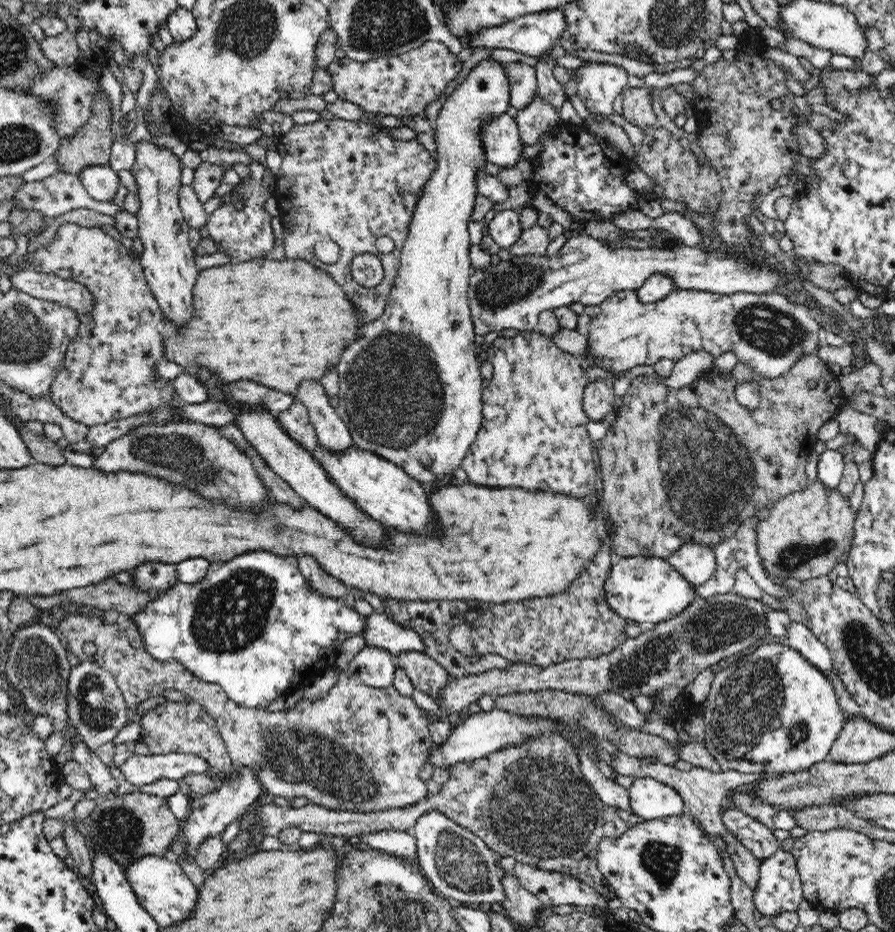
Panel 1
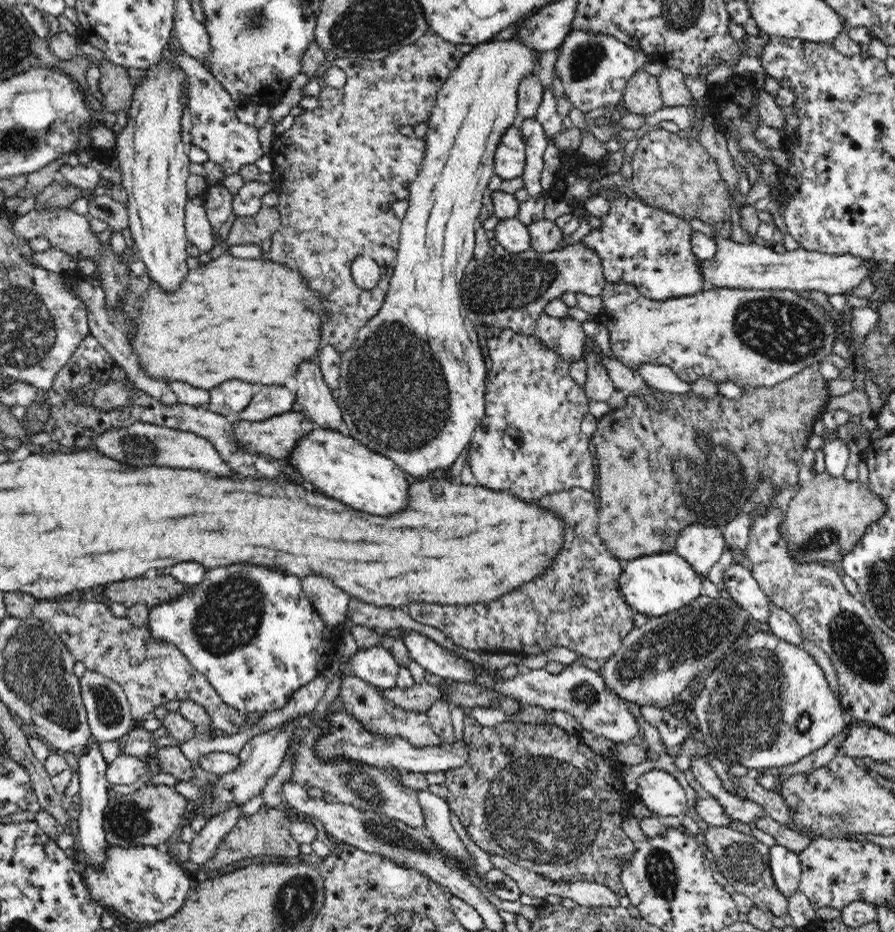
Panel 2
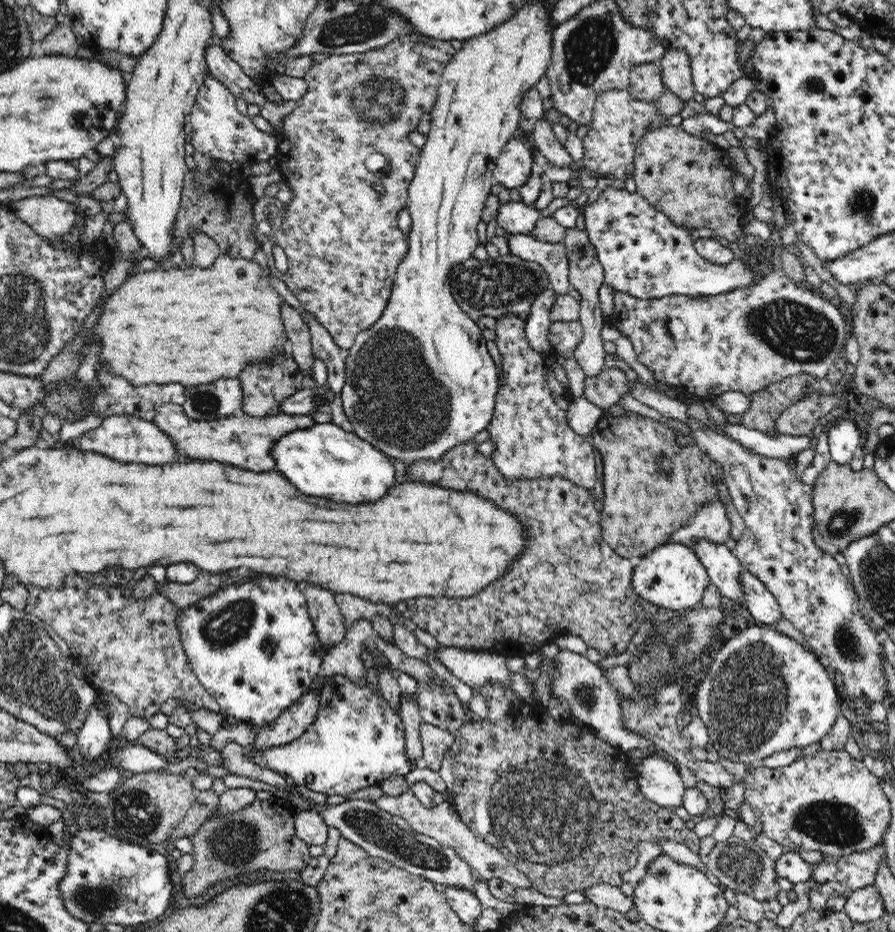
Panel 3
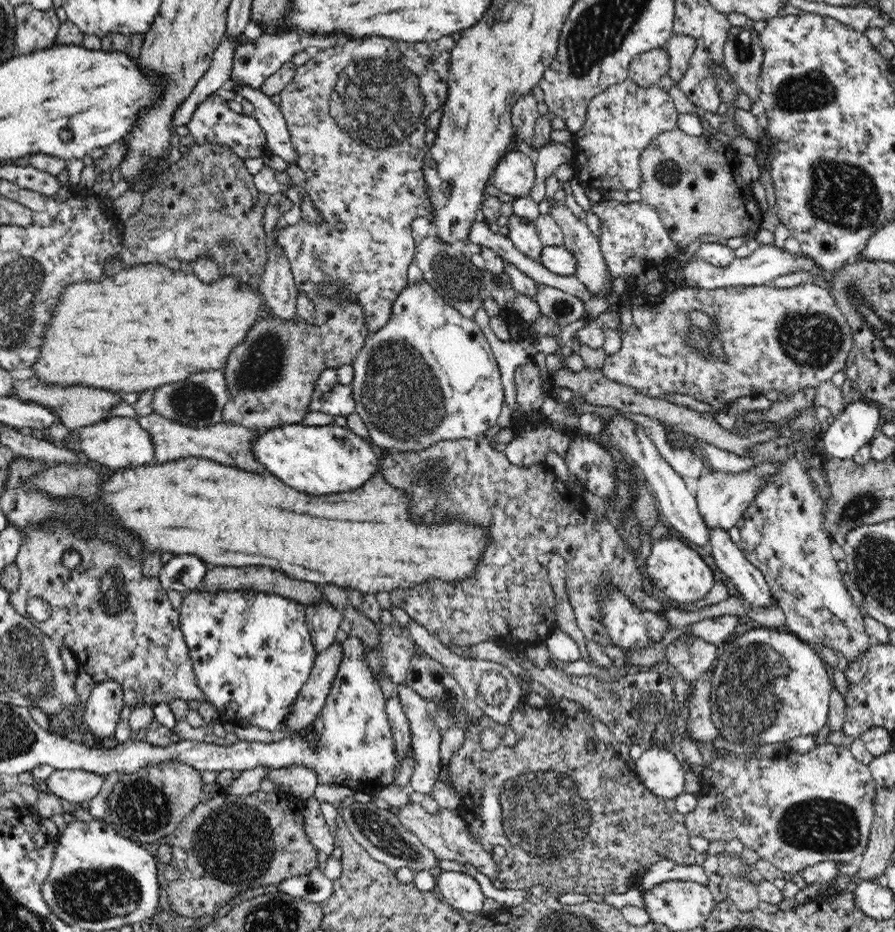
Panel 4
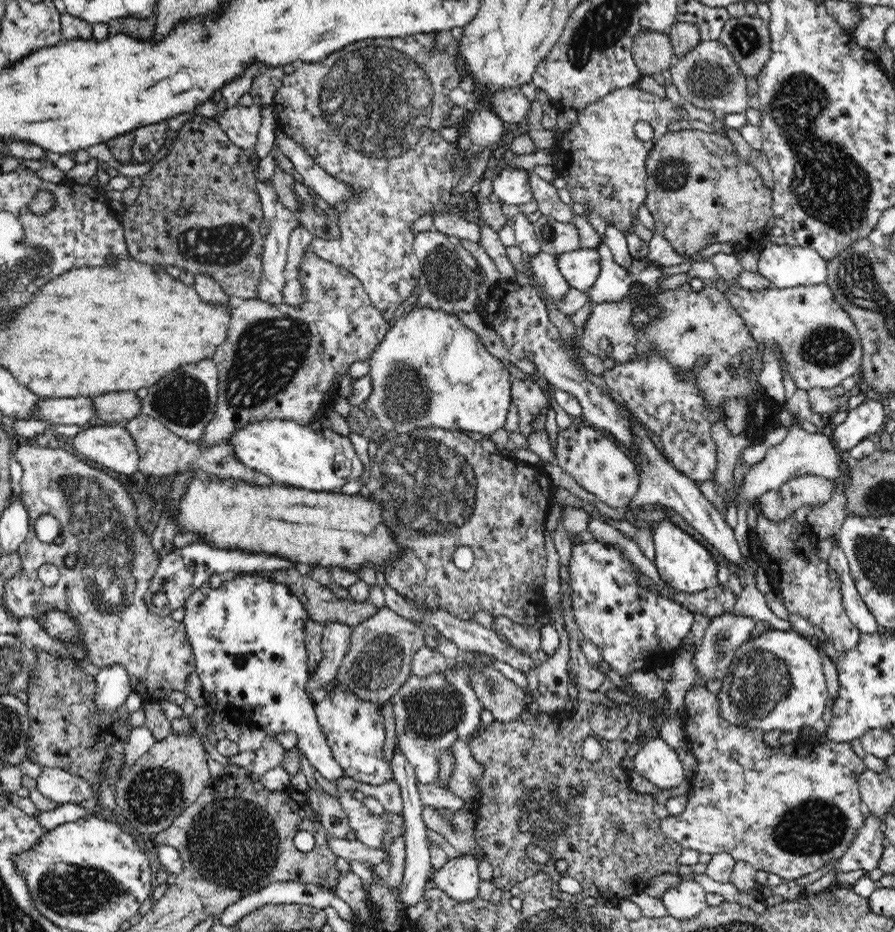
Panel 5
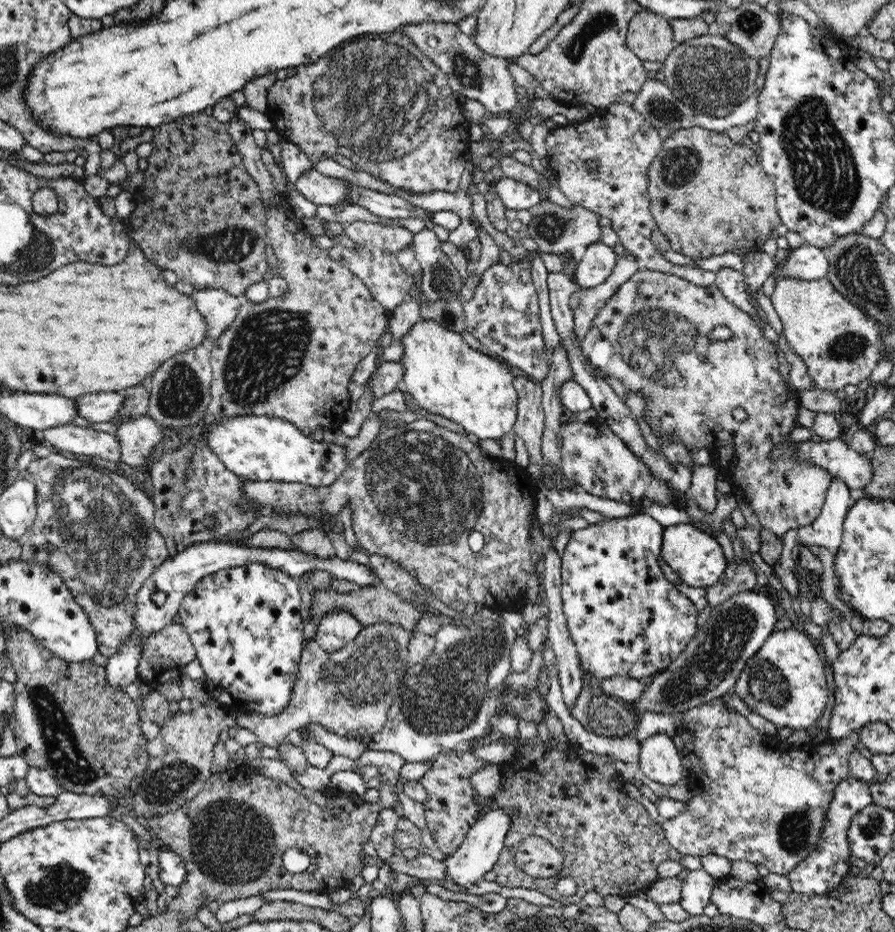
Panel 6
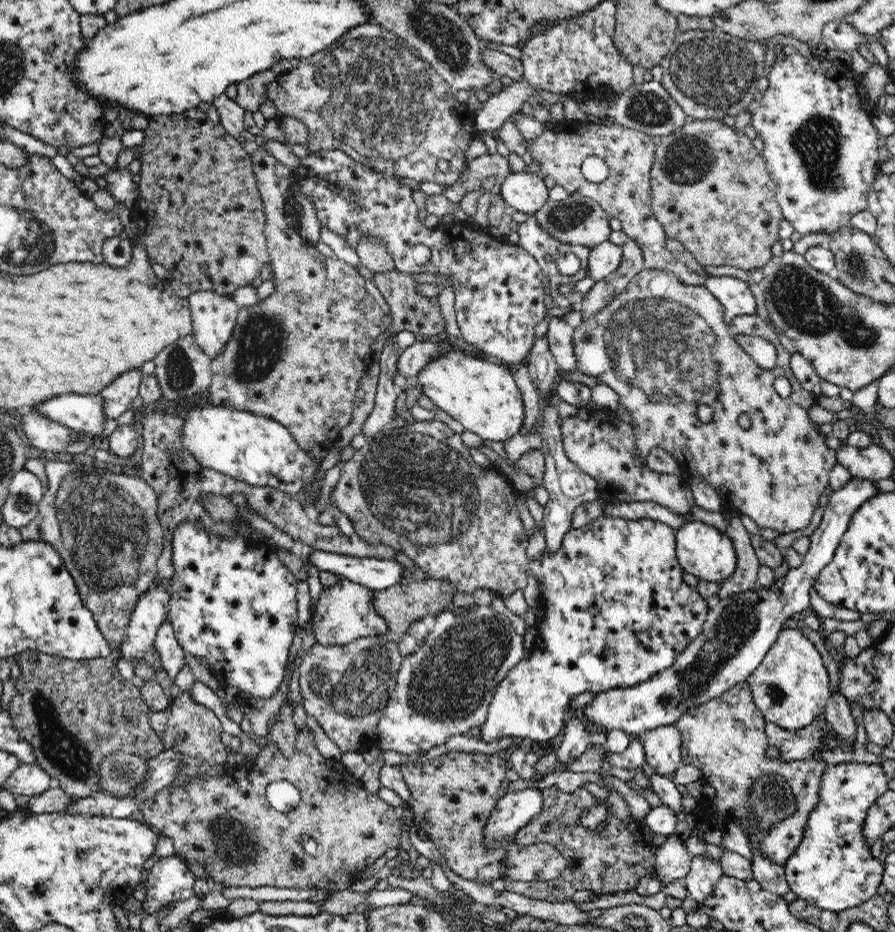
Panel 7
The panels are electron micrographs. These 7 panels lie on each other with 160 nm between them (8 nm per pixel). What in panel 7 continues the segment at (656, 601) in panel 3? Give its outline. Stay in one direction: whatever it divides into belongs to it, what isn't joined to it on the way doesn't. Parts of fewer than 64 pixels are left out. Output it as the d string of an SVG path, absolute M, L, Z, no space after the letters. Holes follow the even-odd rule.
M688 521L675 530L675 540L678 563L684 572L694 575L698 581L720 583L734 573L737 562L736 552L727 534L722 534L716 528L701 521Z

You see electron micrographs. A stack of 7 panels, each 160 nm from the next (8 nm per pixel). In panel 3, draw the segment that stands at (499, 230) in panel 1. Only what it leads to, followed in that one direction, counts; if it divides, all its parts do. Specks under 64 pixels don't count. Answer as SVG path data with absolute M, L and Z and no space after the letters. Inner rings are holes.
M513 232L506 234L505 238L513 255L541 264L551 278L550 286L556 295L566 294L571 290L568 276L569 262L563 242L550 244L536 240L532 234L514 234Z

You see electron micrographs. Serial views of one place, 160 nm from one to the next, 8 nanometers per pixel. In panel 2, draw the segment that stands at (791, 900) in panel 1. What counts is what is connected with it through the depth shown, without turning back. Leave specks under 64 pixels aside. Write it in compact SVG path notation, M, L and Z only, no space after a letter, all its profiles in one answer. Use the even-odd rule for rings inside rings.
M774 845L769 847L769 865L778 893L788 900L799 887L801 870L798 855L783 845Z

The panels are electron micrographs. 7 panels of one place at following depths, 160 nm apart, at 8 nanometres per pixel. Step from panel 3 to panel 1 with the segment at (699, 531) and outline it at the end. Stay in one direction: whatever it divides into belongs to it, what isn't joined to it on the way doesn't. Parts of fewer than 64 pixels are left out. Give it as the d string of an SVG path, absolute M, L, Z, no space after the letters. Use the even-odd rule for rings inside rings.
M684 544L666 560L693 588L710 580L716 570L714 549L700 544Z

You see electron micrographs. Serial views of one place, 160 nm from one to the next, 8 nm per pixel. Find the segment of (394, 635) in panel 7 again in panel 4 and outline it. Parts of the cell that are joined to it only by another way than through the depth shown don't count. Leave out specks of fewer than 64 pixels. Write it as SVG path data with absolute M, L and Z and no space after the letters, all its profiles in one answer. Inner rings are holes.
M247 566L242 568L236 567L209 567L206 570L202 583L191 592L220 592L220 591L263 591L264 593L271 593L288 599L297 600L304 605L316 604L320 598L325 598L322 589L310 582L302 580L294 580L284 575L277 570L261 567L261 566Z

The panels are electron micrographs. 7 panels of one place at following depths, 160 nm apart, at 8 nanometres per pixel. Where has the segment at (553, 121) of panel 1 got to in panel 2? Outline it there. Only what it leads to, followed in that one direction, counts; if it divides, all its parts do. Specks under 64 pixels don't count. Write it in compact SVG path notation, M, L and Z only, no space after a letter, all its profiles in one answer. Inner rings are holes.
M536 117L519 120L518 127L525 146L525 170L523 173L525 189L529 192L530 197L539 197L544 194L544 188L540 184L544 166L542 154L548 146L549 138Z

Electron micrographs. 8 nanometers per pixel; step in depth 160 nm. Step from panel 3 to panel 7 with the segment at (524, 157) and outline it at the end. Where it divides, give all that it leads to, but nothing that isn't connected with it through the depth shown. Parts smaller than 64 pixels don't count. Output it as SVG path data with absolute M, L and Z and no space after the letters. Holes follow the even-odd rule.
M510 173L505 178L499 178L499 181L502 184L502 198L510 211L519 210L534 215L549 199L550 183L540 180L537 174Z

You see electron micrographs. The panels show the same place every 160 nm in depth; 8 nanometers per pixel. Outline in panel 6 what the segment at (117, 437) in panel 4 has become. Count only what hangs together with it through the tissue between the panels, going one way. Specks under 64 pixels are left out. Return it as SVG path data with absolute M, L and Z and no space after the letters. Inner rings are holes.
M71 424L43 430L45 444L72 452L85 458L98 456L108 462L118 464L121 460L121 441L114 434Z

